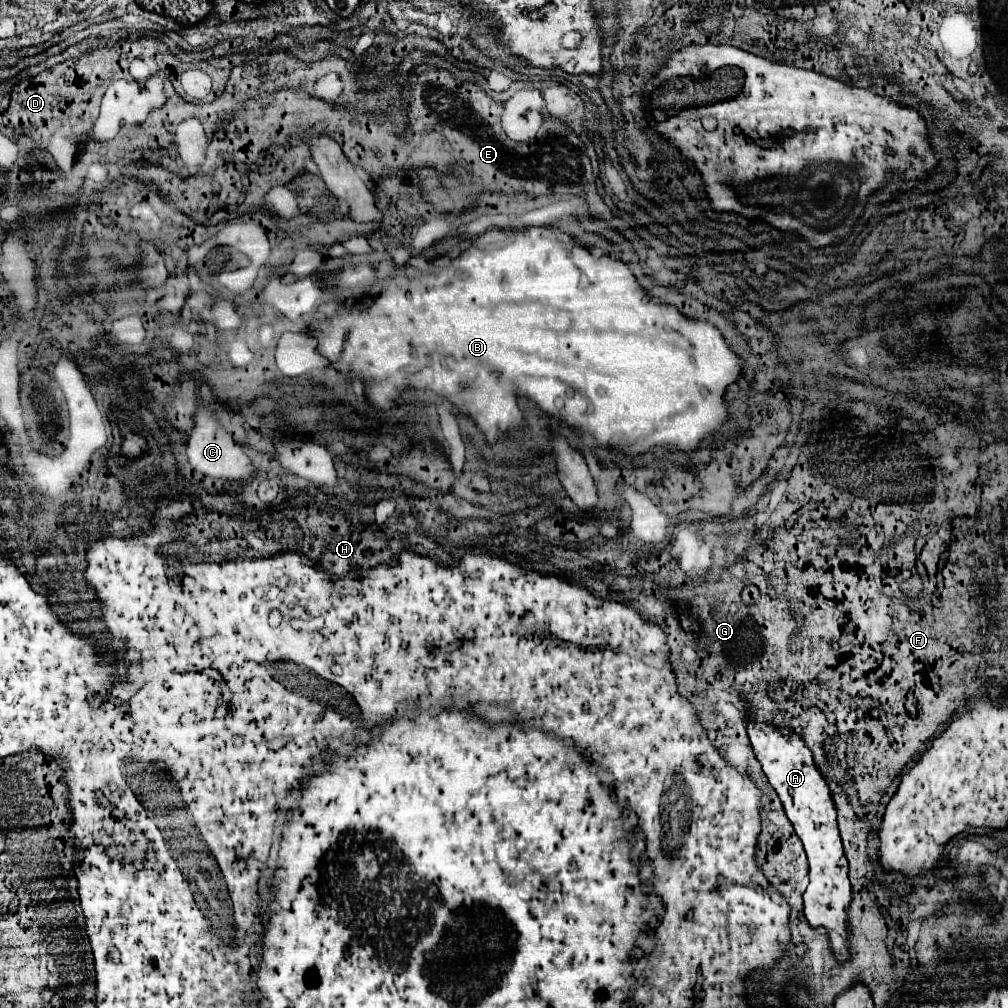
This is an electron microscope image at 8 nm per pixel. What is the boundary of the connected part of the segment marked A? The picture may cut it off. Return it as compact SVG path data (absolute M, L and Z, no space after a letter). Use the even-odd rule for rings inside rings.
M749 724L747 726L751 744L755 748L757 760L763 766L769 784L779 794L785 814L795 826L801 838L807 858L809 858L809 886L803 894L805 918L811 926L825 926L831 936L831 948L839 960L847 958L847 930L845 930L845 910L851 902L851 884L847 878L847 860L843 854L843 844L837 832L835 806L829 788L813 764L813 756L801 738L781 736L775 726L769 724Z

